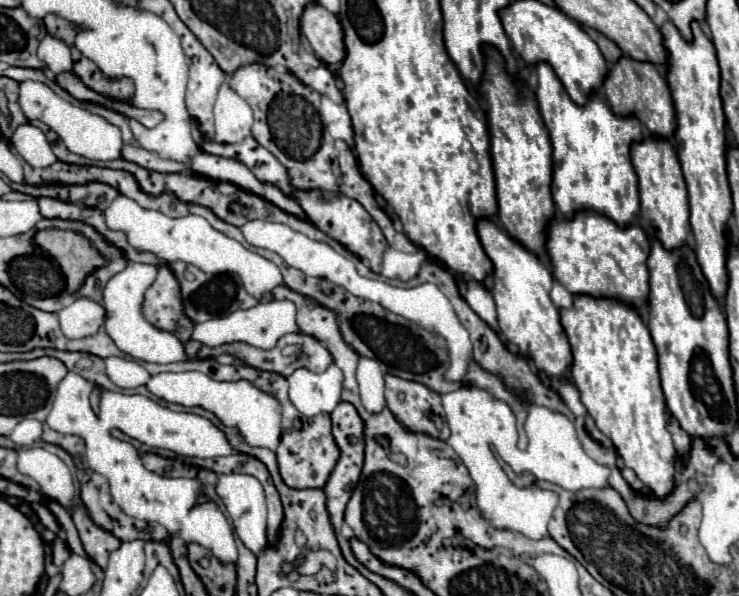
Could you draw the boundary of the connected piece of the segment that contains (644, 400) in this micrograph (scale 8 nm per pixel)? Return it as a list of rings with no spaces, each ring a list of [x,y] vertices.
[[[576,296],[574,306],[570,310],[562,310],[560,316],[574,354],[570,376],[580,392],[582,404],[588,408],[588,414],[594,418],[598,430],[612,440],[618,456],[624,460],[624,466],[636,472],[652,498],[664,500],[674,492],[676,486],[678,454],[672,442],[672,434],[668,430],[670,414],[662,396],[658,356],[646,324],[634,308],[616,300],[602,300],[592,296]]]

